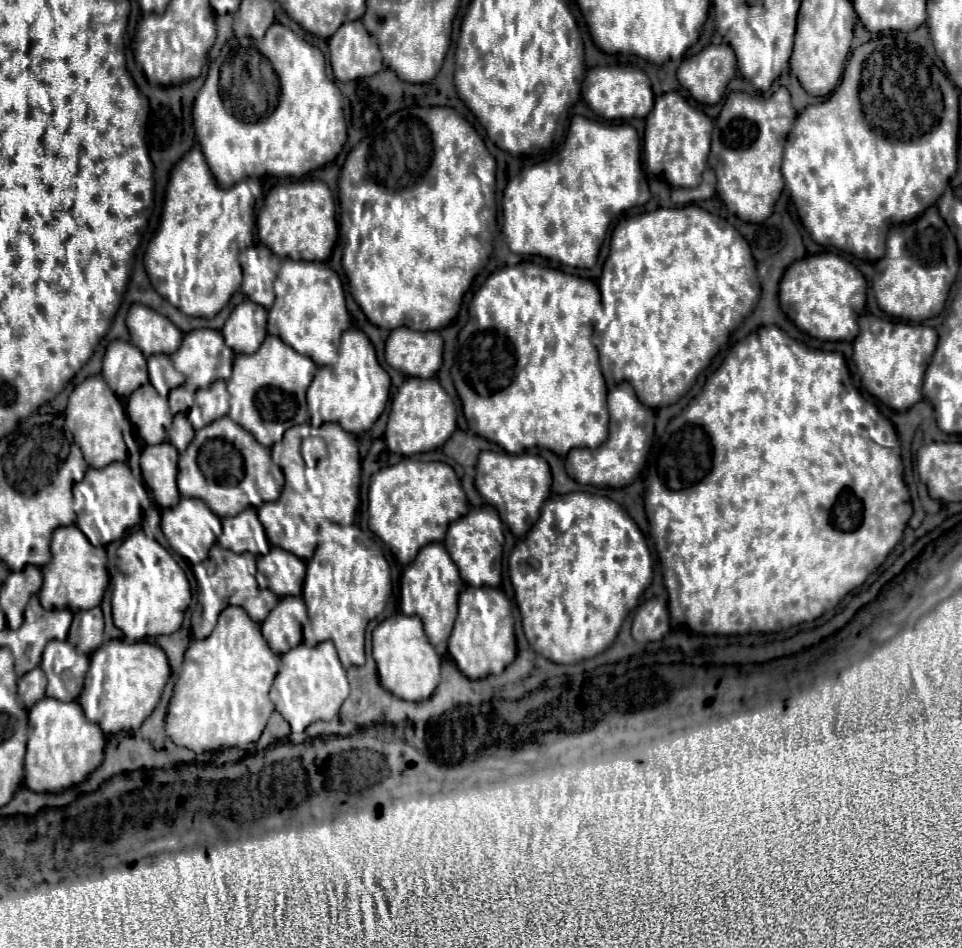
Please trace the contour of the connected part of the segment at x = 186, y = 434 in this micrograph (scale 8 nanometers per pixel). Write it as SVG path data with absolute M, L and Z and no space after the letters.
M177 414L175 420L173 420L173 426L171 426L171 430L169 430L169 442L175 444L175 448L177 448L179 452L185 452L187 444L193 440L193 436L195 436L195 430L193 430L193 426L189 424L187 416L185 416L185 414Z

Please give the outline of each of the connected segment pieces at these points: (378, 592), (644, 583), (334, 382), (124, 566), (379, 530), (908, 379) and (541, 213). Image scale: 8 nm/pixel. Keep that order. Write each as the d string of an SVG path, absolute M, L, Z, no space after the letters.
M323 522L319 528L319 548L307 562L303 600L309 622L303 628L303 642L315 646L331 640L345 668L365 664L365 628L377 618L391 594L389 564L381 546L369 540L357 526Z
M587 492L551 496L531 530L527 552L529 556L525 560L523 548L513 550L509 556L509 574L523 618L523 632L537 654L557 664L575 664L609 648L625 616L637 606L652 581L653 560L639 526L611 498Z
M351 328L341 336L339 360L333 366L321 366L307 390L311 424L321 426L325 422L337 422L349 434L367 432L383 414L389 400L389 390L391 378L379 366L373 344L361 330Z
M137 530L119 546L116 567L111 579L111 610L115 626L131 640L177 632L191 602L191 588L172 554L157 540L147 538L143 530Z
M403 458L399 464L387 466L371 476L369 528L391 548L401 564L409 564L419 548L443 540L447 526L467 512L469 502L449 464Z
M873 314L859 317L859 336L853 341L853 361L863 387L893 410L907 410L921 400L925 368L937 346L937 332L924 324L889 322Z
M573 116L563 150L551 159L521 170L503 190L503 234L517 254L551 258L573 268L593 268L609 224L625 210L643 206L650 199L649 185L639 160L639 136L631 124L603 124Z

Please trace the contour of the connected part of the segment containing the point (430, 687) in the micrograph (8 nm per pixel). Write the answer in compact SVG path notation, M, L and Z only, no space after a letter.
M393 614L391 618L383 620L373 630L373 656L379 670L379 680L383 688L387 688L391 694L403 700L419 702L435 692L439 684L441 658L437 656L435 648L429 644L423 632L423 624L417 616Z

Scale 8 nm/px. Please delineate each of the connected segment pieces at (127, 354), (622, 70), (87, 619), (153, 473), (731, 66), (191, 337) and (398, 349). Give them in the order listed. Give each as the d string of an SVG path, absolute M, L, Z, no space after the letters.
M113 340L103 356L103 380L121 398L135 392L149 382L143 352L125 340Z
M621 64L599 66L591 68L585 76L583 100L605 120L645 118L653 108L653 90L647 74L637 67Z
M91 608L81 612L79 642L77 650L83 654L93 654L103 642L103 612L101 608Z
M169 444L147 446L141 454L141 472L161 508L175 506L181 496L177 490L177 450Z
M729 44L707 46L699 54L687 58L679 70L677 78L683 88L701 104L717 104L729 80L735 76L735 52Z
M201 328L201 330L191 330L189 334L185 334L179 352L175 352L175 356L171 356L175 368L185 376L185 388L195 392L199 388L209 388L213 382L217 380L228 380L232 374L233 356L221 355L221 352L233 352L225 345L223 336L219 330L211 330L211 328Z
M395 328L385 344L385 360L391 368L407 376L433 378L441 368L443 338L439 332Z

